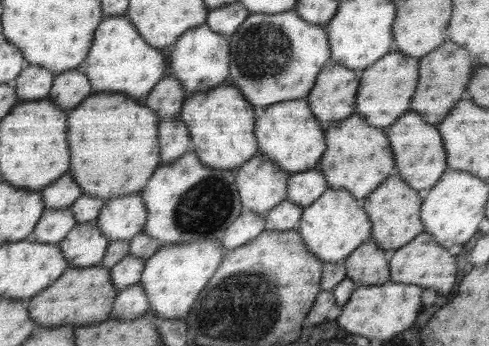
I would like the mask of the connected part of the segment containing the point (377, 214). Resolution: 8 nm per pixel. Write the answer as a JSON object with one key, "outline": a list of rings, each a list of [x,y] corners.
{"outline":[[[387,177],[364,200],[364,209],[372,222],[370,240],[386,251],[396,251],[424,232],[420,212],[423,194],[410,188],[401,177]]]}

